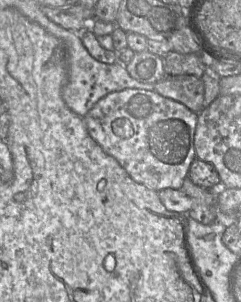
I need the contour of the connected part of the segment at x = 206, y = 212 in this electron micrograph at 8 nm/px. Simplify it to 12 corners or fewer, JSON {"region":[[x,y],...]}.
{"region":[[188,176],[180,190],[194,201],[187,213],[205,225],[215,221],[216,196]]}

